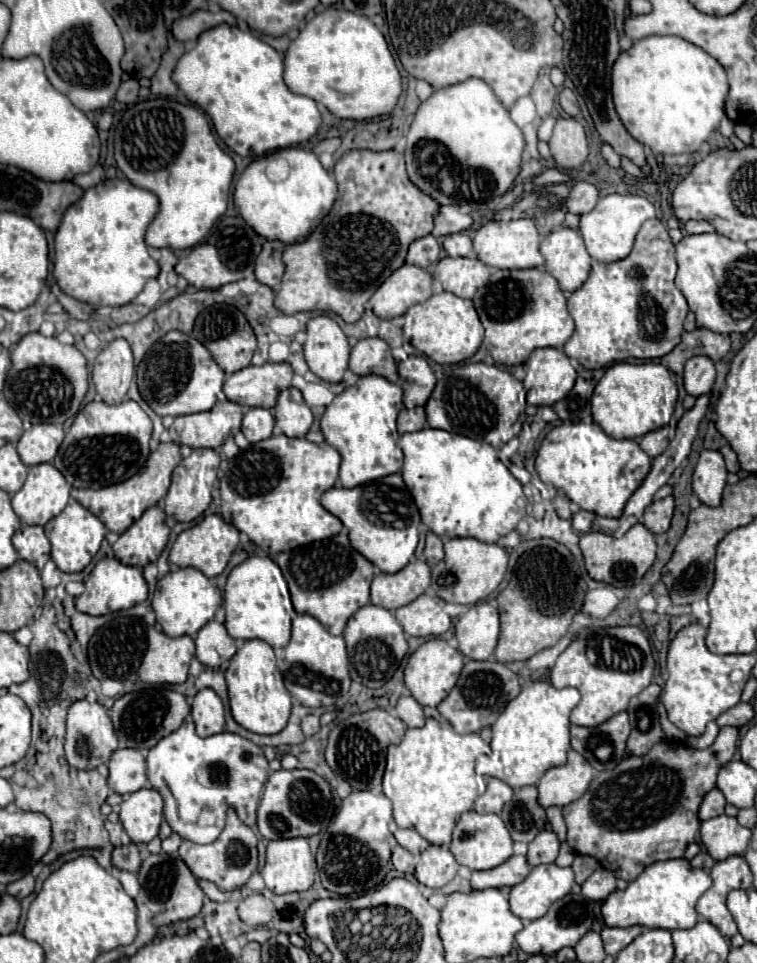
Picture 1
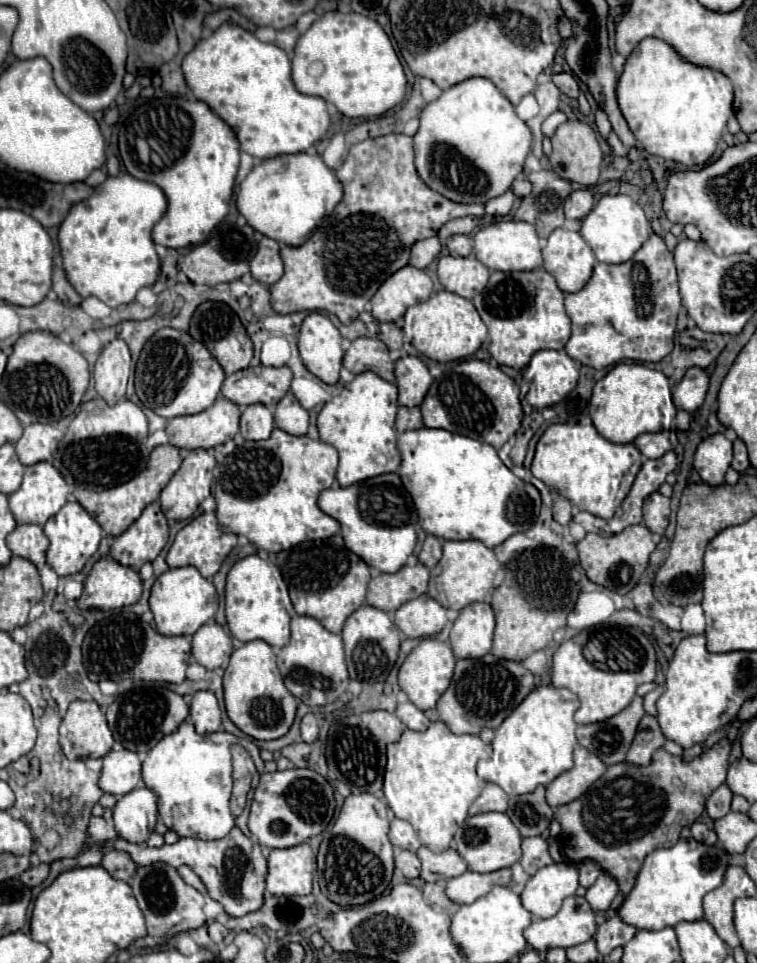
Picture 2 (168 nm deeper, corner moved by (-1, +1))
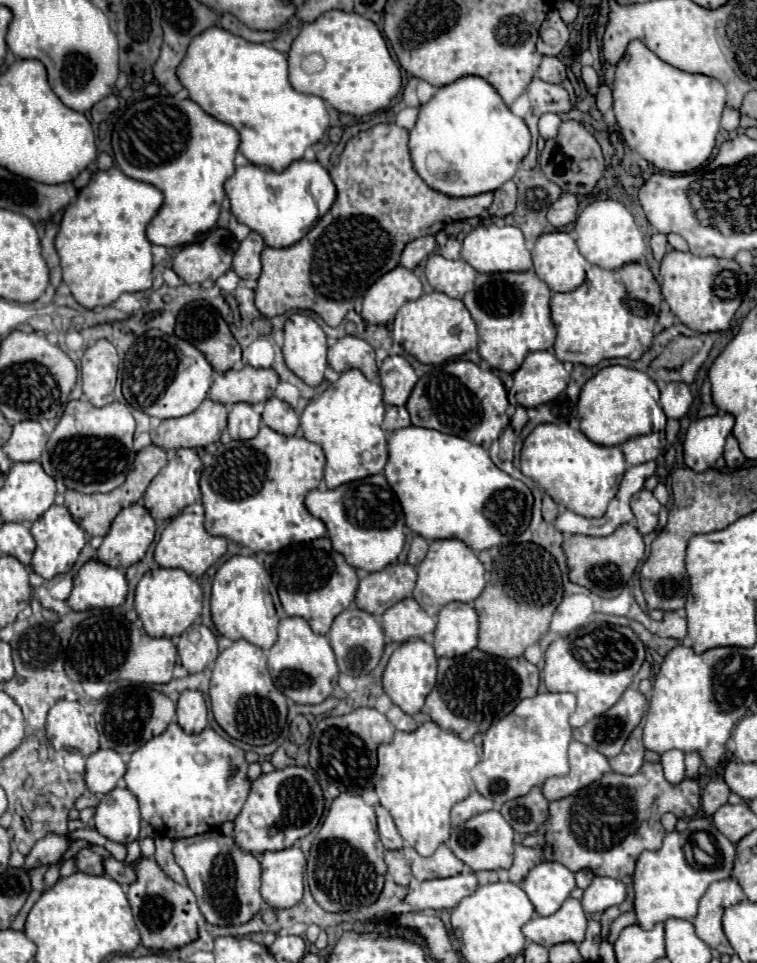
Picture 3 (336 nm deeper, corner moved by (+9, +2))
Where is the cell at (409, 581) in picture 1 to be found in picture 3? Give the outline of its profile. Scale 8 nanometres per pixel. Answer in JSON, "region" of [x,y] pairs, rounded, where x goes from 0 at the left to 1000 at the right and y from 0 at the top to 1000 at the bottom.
{"region":[[[515,585],[505,593],[489,595],[473,607],[470,630],[502,643],[513,630],[544,618],[550,591],[539,585]]]}

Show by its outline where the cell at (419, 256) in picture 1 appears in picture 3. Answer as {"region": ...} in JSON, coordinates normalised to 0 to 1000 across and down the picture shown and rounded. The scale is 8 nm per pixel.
{"region":[[[571,244],[542,250],[531,261],[528,275],[536,279],[550,279],[557,269],[563,269],[568,263],[573,263],[573,259],[576,259],[576,248]]]}

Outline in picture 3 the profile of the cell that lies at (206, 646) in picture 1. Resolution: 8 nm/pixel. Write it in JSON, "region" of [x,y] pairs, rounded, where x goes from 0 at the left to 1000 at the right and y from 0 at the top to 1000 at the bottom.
{"region":[[[267,647],[251,649],[238,659],[235,680],[238,680],[240,693],[248,699],[264,699],[264,697],[269,697],[288,682],[285,659],[275,651],[269,651]]]}

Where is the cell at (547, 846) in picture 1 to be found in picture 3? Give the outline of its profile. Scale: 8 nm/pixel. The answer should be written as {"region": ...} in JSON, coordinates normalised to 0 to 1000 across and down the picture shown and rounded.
{"region":[[[682,875],[682,888],[679,888],[679,896],[674,900],[674,915],[676,917],[690,917],[692,911],[697,909],[697,904],[716,894],[719,894],[716,884]]]}

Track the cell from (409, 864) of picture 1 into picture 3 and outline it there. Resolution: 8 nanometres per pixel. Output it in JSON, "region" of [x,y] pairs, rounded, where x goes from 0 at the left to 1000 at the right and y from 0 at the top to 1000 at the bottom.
{"region":[[[510,884],[510,898],[513,898],[513,907],[518,909],[518,913],[531,919],[539,921],[544,915],[544,904],[539,894],[534,892],[531,884]]]}

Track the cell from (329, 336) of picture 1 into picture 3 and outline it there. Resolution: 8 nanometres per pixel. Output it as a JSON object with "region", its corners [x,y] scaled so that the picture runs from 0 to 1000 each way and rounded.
{"region":[[[388,325],[375,337],[375,375],[378,381],[404,400],[423,400],[431,377],[431,348],[425,340],[402,325]]]}

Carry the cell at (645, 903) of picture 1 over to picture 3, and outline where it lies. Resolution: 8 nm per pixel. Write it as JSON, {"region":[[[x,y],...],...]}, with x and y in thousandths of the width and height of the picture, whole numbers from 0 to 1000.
{"region":[[[941,855],[941,877],[943,877],[943,888],[927,884],[919,873],[914,863],[888,863],[880,865],[875,880],[867,884],[851,884],[843,890],[840,896],[840,907],[838,907],[838,946],[843,950],[843,961],[851,965],[861,965],[867,958],[880,956],[885,952],[896,954],[914,954],[922,948],[922,938],[927,929],[933,927],[935,919],[943,915],[954,915],[964,911],[970,890],[972,890],[972,880],[964,875],[951,863],[946,863]]]}

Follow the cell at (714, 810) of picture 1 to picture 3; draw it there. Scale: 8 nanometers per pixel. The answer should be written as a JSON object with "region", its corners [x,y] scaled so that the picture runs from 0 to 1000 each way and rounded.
{"region":[[[943,809],[933,815],[933,819],[927,821],[927,840],[933,846],[941,846],[948,838],[954,838],[962,832],[964,826],[964,817],[956,813],[956,809]]]}

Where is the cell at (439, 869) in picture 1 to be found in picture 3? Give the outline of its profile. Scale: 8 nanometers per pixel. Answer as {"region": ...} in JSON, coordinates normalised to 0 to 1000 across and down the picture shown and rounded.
{"region":[[[584,875],[571,890],[555,890],[544,880],[531,882],[536,894],[544,900],[544,907],[552,915],[563,913],[587,913],[600,911],[605,907],[616,904],[616,898]]]}

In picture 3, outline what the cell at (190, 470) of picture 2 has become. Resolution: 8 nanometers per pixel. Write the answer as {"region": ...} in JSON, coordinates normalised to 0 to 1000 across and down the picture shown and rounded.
{"region":[[[235,466],[232,472],[222,479],[222,483],[201,497],[190,512],[190,526],[198,531],[203,539],[227,539],[232,537],[243,526],[264,520],[264,485],[267,479],[259,472],[256,466]]]}

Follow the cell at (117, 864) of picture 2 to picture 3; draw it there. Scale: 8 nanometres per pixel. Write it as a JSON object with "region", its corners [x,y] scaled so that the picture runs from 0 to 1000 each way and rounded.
{"region":[[[106,882],[100,888],[98,888],[98,894],[100,894],[100,902],[108,904],[108,907],[116,907],[116,909],[135,909],[137,907],[137,900],[135,900],[135,890],[129,886],[124,886],[122,882]]]}

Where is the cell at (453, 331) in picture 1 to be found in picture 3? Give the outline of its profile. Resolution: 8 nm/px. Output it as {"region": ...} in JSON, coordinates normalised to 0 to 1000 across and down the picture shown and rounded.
{"region":[[[565,304],[550,313],[539,313],[524,324],[518,346],[531,346],[531,360],[560,379],[581,379],[597,371],[608,371],[629,360],[629,335],[608,310],[587,304]]]}

